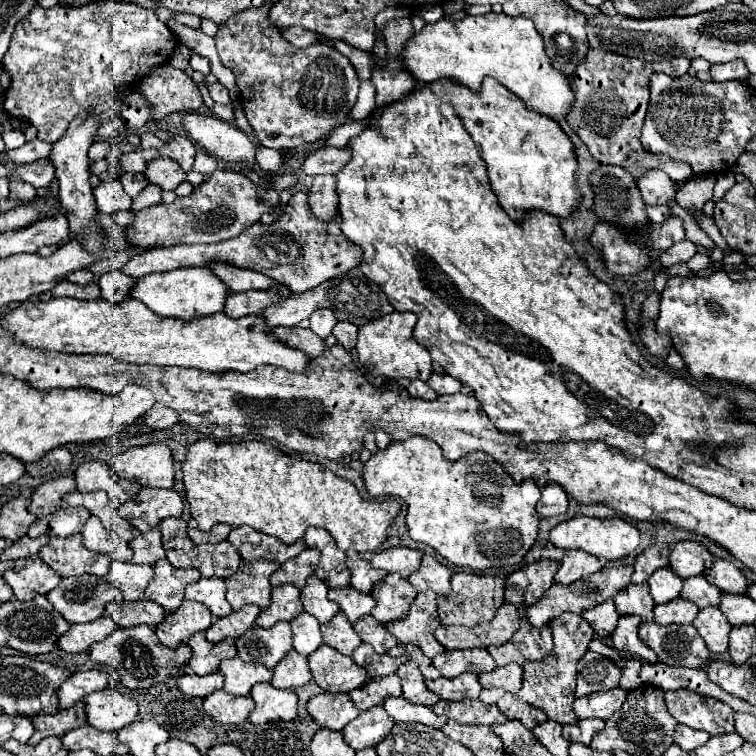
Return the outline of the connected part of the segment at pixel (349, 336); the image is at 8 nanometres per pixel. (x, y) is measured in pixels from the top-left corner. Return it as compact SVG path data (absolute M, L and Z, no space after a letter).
M338 322L338 324L334 326L334 332L332 332L332 334L336 336L336 340L338 340L348 352L354 350L356 338L358 338L358 326L356 326L356 324L352 324L352 322Z

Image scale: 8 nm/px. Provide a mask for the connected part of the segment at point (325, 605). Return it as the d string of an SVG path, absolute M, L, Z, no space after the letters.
M314 574L306 580L306 586L300 590L304 610L308 614L312 614L320 624L328 622L330 618L334 618L338 614L336 602L330 602L326 594L328 594L328 586Z

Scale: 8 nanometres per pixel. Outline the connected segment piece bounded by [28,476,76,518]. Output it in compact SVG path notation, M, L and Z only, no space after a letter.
M58 476L54 480L48 480L44 484L40 484L30 500L30 514L34 514L36 518L42 518L46 514L56 512L62 506L62 498L66 494L70 494L72 490L76 490L74 478L72 476Z

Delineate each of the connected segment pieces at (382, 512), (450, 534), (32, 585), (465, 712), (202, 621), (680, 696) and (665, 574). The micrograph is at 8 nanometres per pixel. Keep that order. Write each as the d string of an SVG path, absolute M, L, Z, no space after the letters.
M206 438L206 440L196 440L196 442L192 442L192 444L188 446L188 450L186 450L186 460L184 460L184 464L182 464L182 474L184 474L184 476L182 476L182 482L184 482L184 488L186 488L186 498L188 498L188 502L190 502L190 514L192 514L192 518L198 522L198 530L202 530L202 532L208 532L216 522L226 522L226 524L230 524L232 528L248 524L248 526L252 526L252 528L256 528L256 530L260 530L260 532L264 532L264 534L276 536L276 538L282 540L284 544L292 544L292 542L296 542L296 540L300 540L300 538L304 536L306 528L310 528L310 526L322 526L322 528L326 528L326 530L332 534L332 538L336 540L336 544L338 544L342 550L364 552L364 550L376 550L376 548L386 540L386 528L390 526L390 522L394 520L394 516L400 512L400 504L398 504L396 500L392 500L392 498L386 498L386 500L364 500L364 498L358 494L358 490L356 490L354 484L350 484L350 482L338 478L336 474L332 474L332 472L330 472L328 468L324 468L322 464L310 462L310 460L304 460L304 458L298 458L298 456L288 456L288 454L284 454L282 450L272 448L272 444L270 444L270 442L264 442L264 440L248 440L248 442L236 442L236 444L232 444L232 442L214 442L214 440L208 440L208 438Z
M408 438L404 442L390 442L386 450L378 450L364 462L362 470L364 486L368 494L396 494L408 504L406 524L412 540L432 546L444 560L454 566L482 572L494 566L520 564L524 554L532 548L538 536L536 502L540 500L540 488L534 480L514 482L504 468L484 452L472 452L456 462L442 456L440 446L428 438Z
M30 556L16 560L14 568L4 574L4 580L18 600L30 600L38 594L48 594L60 582L60 574L40 562L40 556Z
M464 698L456 702L438 700L432 710L440 716L456 720L460 724L478 724L478 726L492 726L496 722L506 722L506 716L496 708L496 704L484 704L478 698Z
M184 600L178 610L170 612L156 626L156 634L164 646L176 648L180 642L186 642L192 634L208 630L210 624L212 624L212 614L204 604Z
M672 690L672 692L666 692L666 708L680 724L686 724L696 730L704 730L710 736L734 732L734 710L720 700L704 698L696 692L690 692L690 690Z
M670 568L656 570L656 574L652 574L648 578L648 584L650 584L652 600L656 604L666 604L666 602L678 598L680 590L682 590L682 578L676 572L672 572Z

